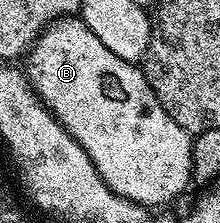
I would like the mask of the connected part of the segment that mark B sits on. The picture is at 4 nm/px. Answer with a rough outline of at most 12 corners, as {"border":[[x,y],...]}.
{"border":[[79,16],[28,81],[118,196],[189,188],[193,134]]}

